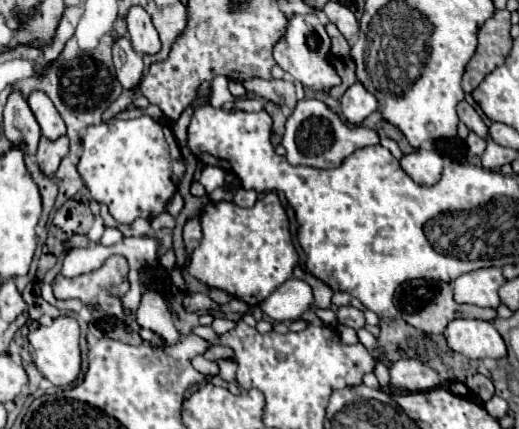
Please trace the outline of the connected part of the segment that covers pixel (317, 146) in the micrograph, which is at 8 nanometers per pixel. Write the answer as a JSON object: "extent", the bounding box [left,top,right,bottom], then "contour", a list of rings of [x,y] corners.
{"extent":[282,98,380,168],"contour":[[[304,98],[296,104],[292,116],[286,122],[282,144],[286,148],[286,158],[290,164],[302,164],[302,166],[314,166],[314,168],[332,168],[338,166],[346,156],[350,156],[354,150],[378,144],[380,136],[362,124],[350,126],[340,114],[336,114],[328,104],[316,98]]]}

